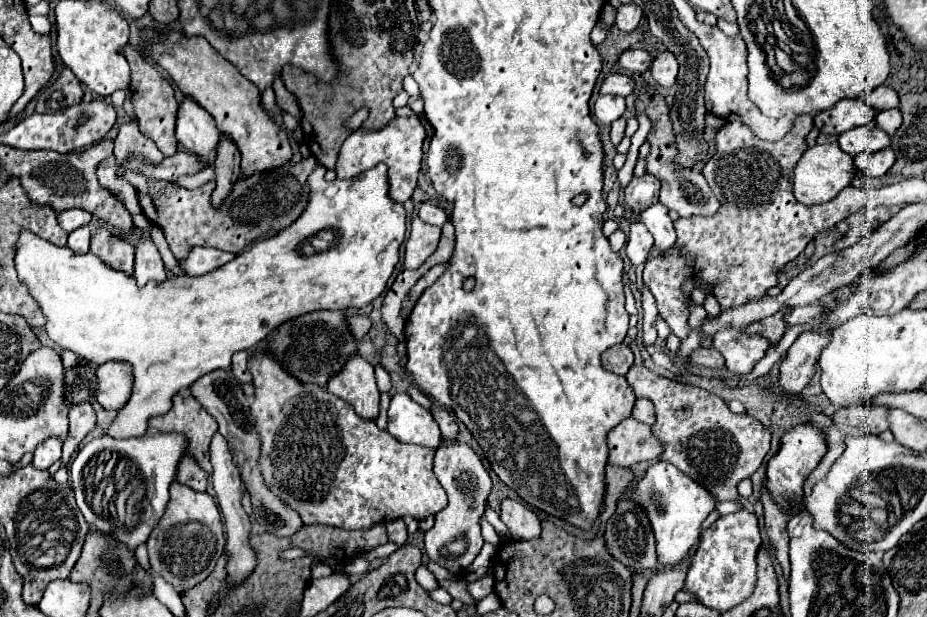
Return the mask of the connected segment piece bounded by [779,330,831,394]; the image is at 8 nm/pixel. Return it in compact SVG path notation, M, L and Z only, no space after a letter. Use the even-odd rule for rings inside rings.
M805 330L791 344L787 358L781 364L781 386L787 392L799 394L813 378L815 364L821 356L821 350L829 344L831 334L823 334L817 330Z

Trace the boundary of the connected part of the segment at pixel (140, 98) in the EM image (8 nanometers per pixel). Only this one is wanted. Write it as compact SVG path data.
M127 44L123 48L123 56L127 58L127 62L131 66L131 102L135 106L139 130L157 144L157 148L163 152L163 156L173 156L177 152L177 138L173 132L173 124L175 124L177 108L179 108L173 86L159 74L155 64L151 64L145 58L143 50L135 48L133 44Z

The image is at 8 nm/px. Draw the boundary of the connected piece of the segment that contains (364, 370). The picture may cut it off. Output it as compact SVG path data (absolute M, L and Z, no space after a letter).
M351 356L345 368L329 380L327 390L349 402L361 418L377 420L381 392L375 384L373 366L361 356Z

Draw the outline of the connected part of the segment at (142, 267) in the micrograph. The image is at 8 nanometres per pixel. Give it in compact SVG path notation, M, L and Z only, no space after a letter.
M141 236L135 246L135 280L139 286L145 286L149 280L165 280L165 266L159 256L157 246L149 236Z

